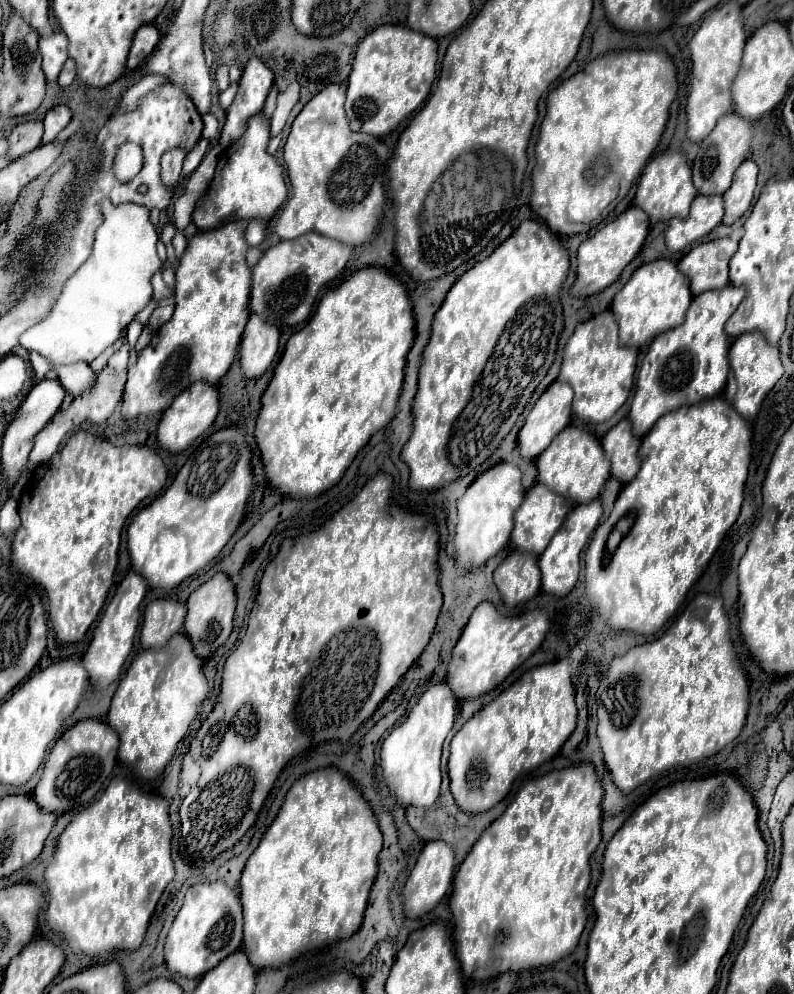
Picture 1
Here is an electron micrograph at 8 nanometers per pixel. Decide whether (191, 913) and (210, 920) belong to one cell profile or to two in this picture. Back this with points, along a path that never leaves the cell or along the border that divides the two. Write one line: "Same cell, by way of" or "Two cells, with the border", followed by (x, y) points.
Same cell, by way of (201, 915)

